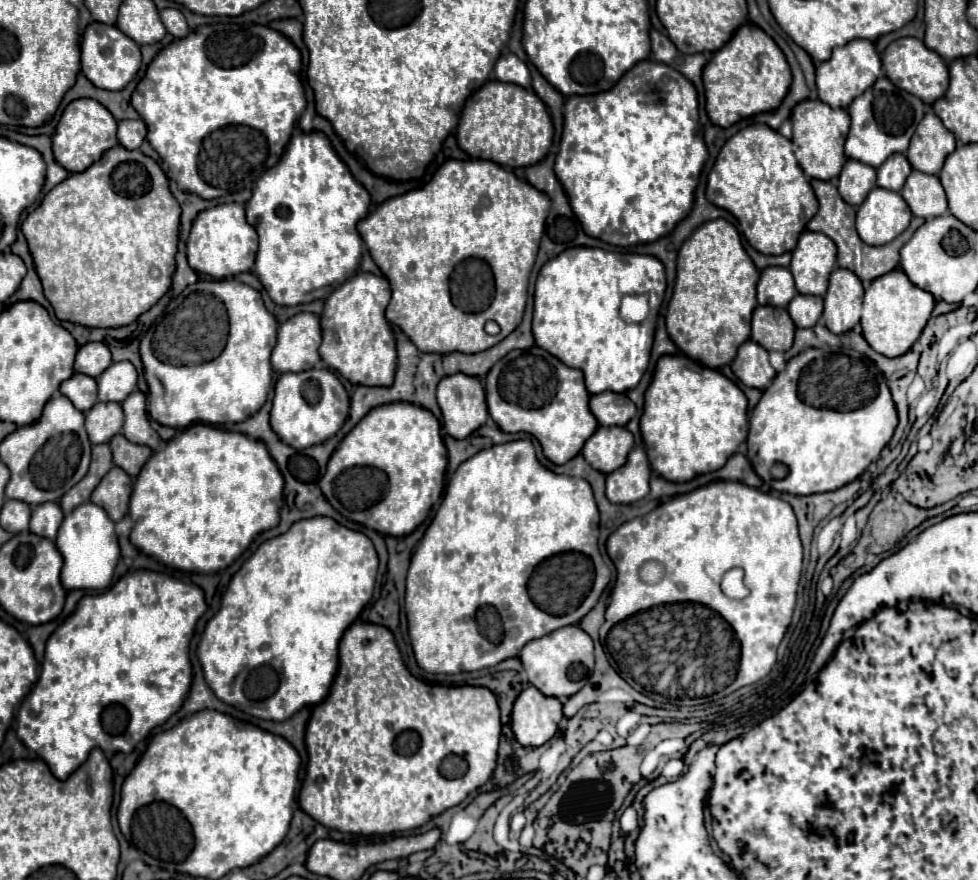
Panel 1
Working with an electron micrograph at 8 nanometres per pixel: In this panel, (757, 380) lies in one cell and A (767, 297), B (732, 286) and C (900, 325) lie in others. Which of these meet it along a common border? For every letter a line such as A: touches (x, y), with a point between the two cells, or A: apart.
A: apart
B: touches (737, 350)
C: apart

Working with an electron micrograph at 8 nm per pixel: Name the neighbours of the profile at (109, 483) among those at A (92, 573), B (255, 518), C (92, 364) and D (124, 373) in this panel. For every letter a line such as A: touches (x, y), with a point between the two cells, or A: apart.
A: touches (104, 509)
B: touches (130, 496)
C: apart
D: apart

